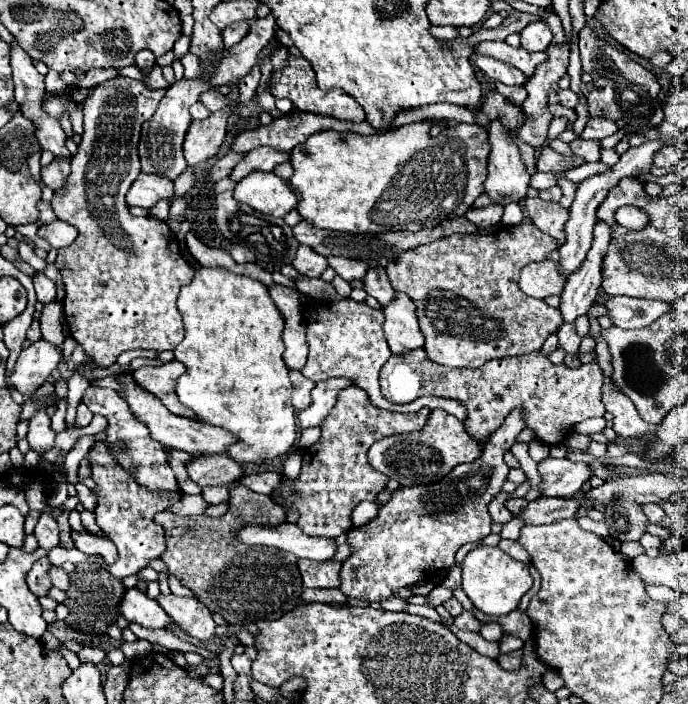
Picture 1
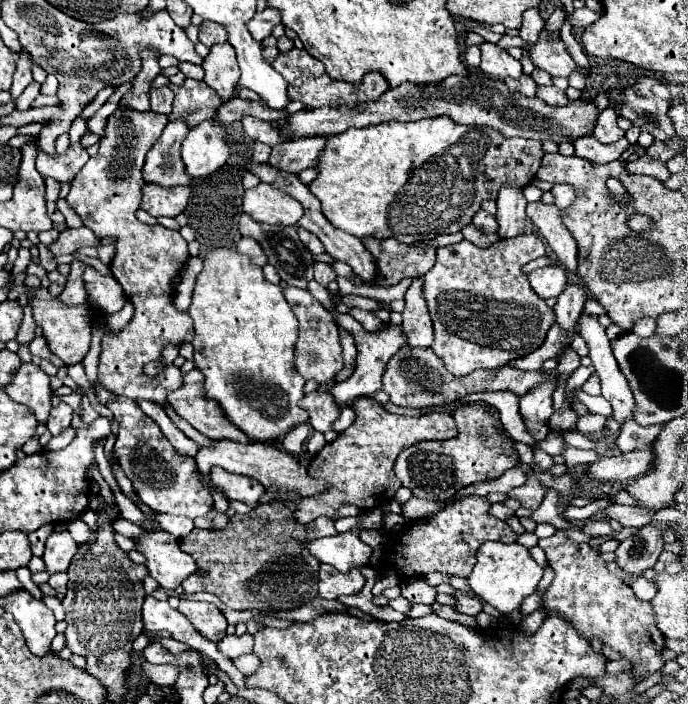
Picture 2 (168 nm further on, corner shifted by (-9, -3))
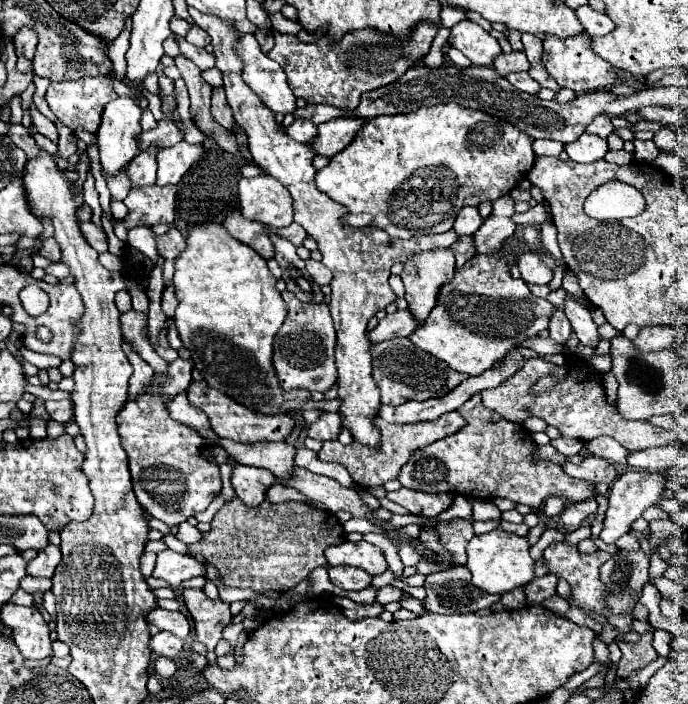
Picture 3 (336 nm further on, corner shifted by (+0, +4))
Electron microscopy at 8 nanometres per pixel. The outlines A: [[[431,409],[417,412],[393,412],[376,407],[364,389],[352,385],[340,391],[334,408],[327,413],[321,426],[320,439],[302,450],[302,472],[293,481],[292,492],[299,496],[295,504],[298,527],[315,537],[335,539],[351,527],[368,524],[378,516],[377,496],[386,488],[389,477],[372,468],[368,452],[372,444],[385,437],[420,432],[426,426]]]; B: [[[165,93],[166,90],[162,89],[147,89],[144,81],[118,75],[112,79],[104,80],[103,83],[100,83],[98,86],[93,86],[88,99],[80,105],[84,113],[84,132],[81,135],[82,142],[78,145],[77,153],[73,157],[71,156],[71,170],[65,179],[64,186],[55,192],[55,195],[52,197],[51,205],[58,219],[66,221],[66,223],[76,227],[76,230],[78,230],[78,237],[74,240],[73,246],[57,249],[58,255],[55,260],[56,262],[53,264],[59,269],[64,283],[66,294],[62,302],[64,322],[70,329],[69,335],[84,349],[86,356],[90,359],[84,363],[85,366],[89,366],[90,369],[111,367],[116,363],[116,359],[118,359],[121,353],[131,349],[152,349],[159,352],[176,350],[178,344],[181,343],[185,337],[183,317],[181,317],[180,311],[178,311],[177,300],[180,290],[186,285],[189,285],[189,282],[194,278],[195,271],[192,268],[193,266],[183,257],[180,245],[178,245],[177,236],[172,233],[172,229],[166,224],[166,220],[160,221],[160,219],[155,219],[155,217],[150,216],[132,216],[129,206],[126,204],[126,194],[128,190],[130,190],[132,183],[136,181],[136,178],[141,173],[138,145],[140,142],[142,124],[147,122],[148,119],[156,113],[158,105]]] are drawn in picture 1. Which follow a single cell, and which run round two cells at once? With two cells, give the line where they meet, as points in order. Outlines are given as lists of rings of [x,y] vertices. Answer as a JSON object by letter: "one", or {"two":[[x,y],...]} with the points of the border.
{"A":{"two":[[376,500],[362,500],[351,511],[349,516],[353,525]]},"B":"one"}

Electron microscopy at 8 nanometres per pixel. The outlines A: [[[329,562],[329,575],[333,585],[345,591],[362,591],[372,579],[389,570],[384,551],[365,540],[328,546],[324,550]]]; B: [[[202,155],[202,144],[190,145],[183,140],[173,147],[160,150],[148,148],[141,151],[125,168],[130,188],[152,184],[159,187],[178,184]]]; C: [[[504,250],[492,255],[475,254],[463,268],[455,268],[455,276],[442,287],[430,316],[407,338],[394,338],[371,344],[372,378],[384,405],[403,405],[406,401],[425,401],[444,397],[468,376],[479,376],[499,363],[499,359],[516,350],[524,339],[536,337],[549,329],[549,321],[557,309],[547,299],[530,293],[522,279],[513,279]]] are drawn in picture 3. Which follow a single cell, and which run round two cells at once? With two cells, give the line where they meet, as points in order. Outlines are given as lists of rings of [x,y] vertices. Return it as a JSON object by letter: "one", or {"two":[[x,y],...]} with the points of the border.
{"A":{"two":[[331,566],[350,564],[361,568],[372,578]]},"B":{"two":[[157,150],[155,154],[155,183]]},"C":{"two":[[407,339],[422,350],[437,356],[456,371],[469,375]]}}

